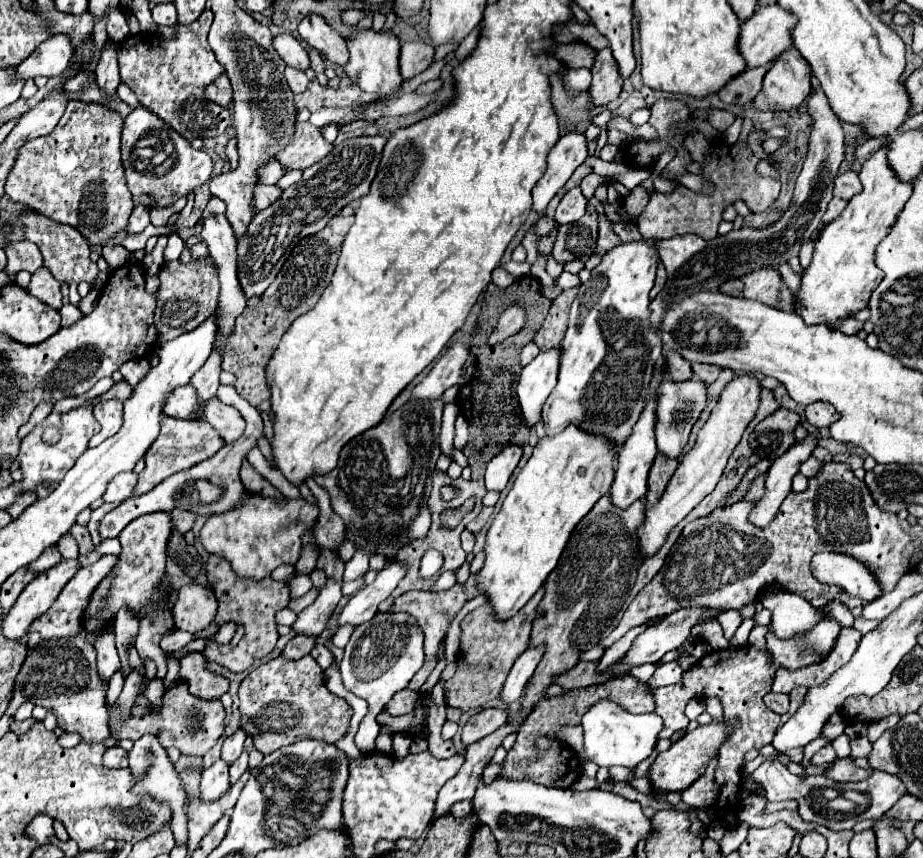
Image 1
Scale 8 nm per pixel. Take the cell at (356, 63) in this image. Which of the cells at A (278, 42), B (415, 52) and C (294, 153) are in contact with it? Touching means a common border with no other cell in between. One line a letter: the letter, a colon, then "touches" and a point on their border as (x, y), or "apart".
A: apart
B: touches (398, 63)
C: apart

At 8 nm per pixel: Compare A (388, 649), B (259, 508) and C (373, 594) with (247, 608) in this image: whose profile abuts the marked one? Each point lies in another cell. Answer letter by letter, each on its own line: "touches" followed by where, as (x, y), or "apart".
A: apart
B: touches (234, 570)
C: apart

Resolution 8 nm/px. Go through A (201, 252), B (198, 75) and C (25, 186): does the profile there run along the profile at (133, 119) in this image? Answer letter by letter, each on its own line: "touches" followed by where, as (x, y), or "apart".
A: apart
B: touches (165, 122)
C: touches (123, 165)

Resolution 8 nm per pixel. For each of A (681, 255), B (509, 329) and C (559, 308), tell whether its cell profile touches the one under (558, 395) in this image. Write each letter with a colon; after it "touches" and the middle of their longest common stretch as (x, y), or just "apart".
A: touches (649, 318)
B: apart
C: touches (567, 323)

